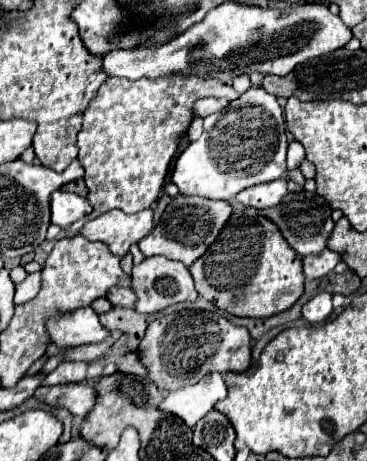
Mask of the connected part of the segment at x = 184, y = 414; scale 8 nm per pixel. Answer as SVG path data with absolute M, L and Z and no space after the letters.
M209 373L195 385L185 385L177 391L169 391L159 409L181 417L189 427L195 427L197 421L201 421L217 401L225 399L225 393L227 389L223 375Z

